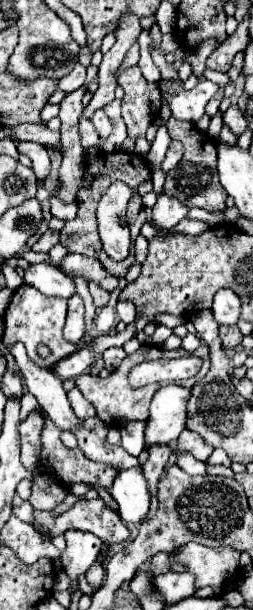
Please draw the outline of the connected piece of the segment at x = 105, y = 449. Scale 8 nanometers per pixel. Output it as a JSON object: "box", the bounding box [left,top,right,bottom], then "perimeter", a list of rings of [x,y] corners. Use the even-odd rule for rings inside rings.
{"box":[75,416,139,470],"perimeter":[[[97,416],[83,420],[83,426],[75,432],[79,440],[79,448],[83,454],[95,462],[111,464],[115,470],[127,470],[127,468],[137,468],[139,460],[131,454],[127,454],[121,446],[111,446],[105,436],[107,436],[107,424],[103,424]]]}

